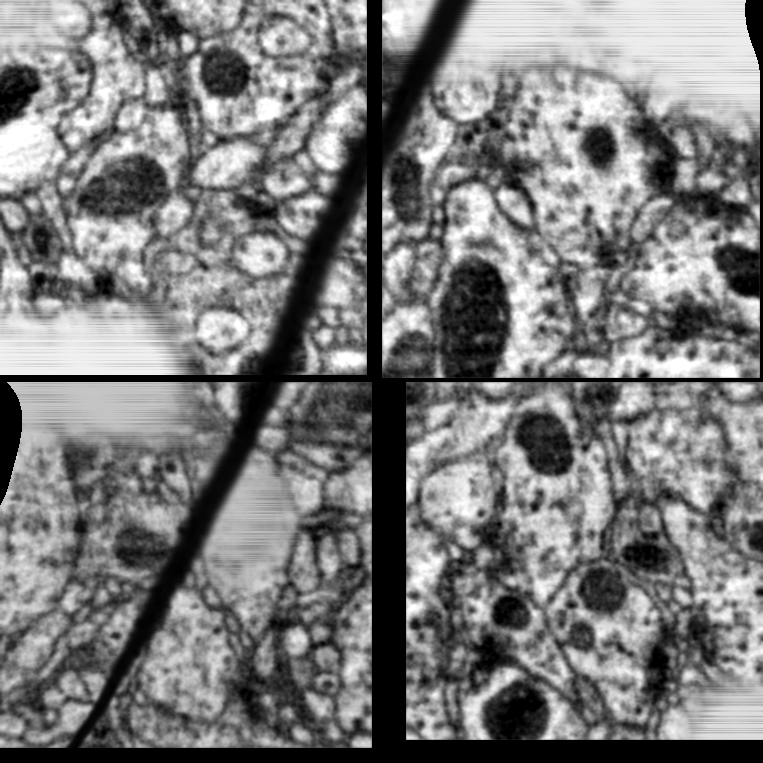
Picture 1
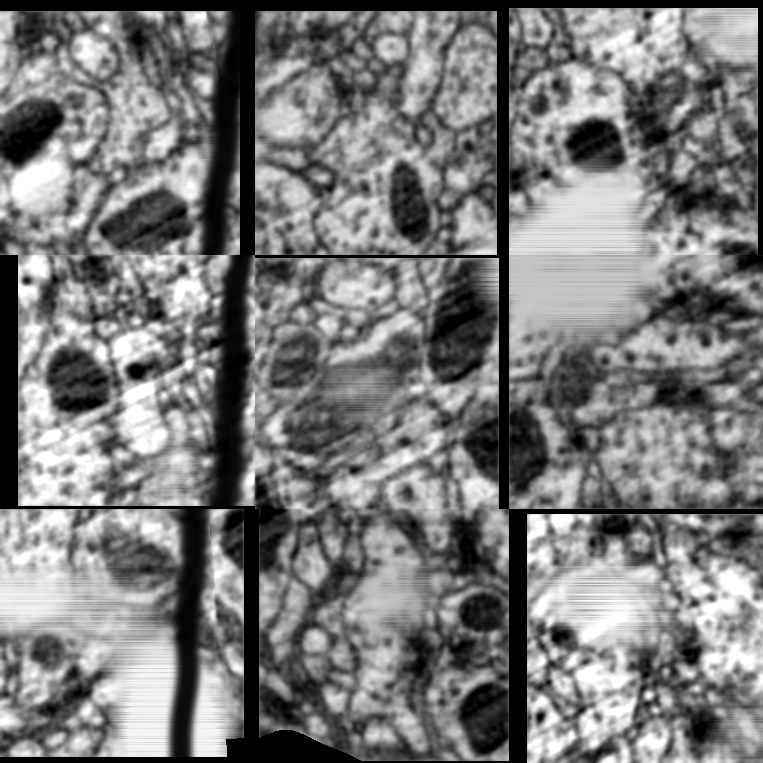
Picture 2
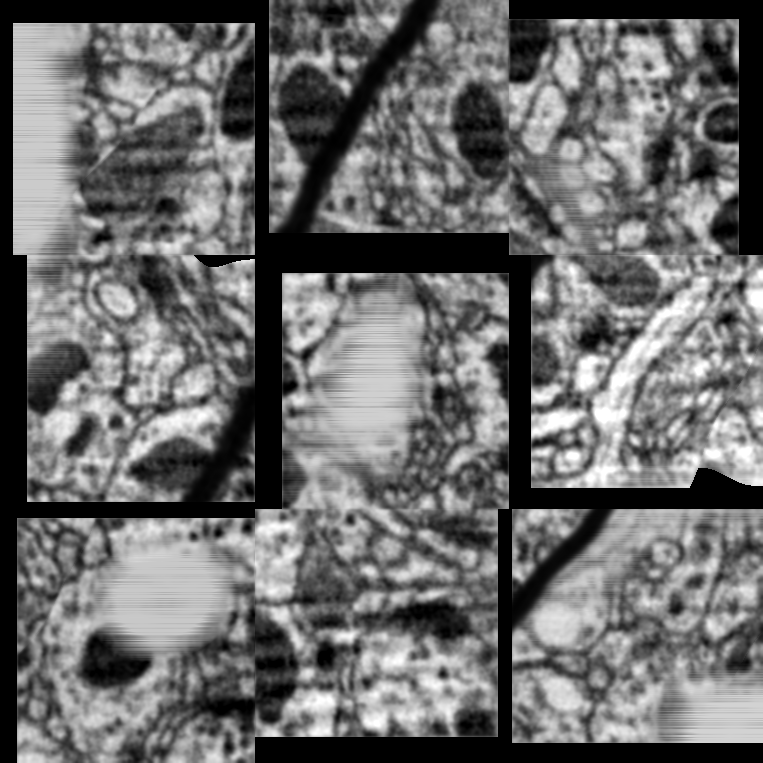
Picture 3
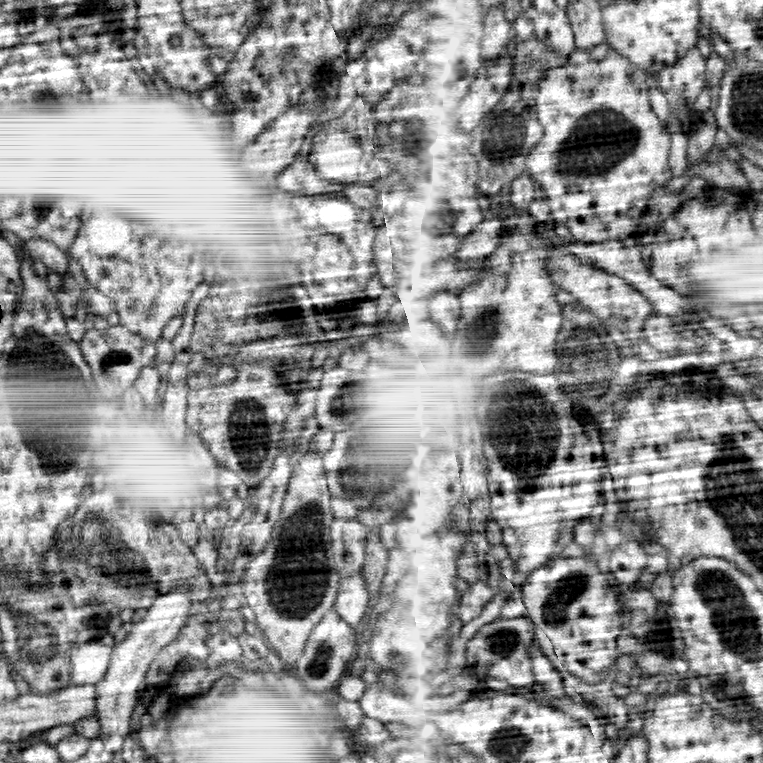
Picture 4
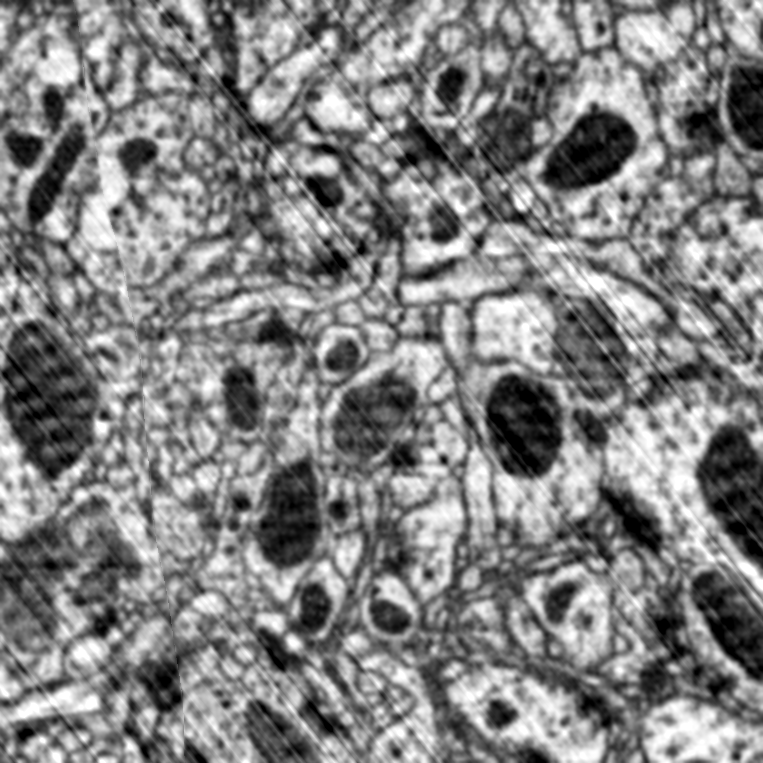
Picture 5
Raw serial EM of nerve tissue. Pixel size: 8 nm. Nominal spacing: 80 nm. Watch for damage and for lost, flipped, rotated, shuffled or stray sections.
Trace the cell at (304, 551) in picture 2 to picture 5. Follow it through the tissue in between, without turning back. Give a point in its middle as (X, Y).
(348, 551)

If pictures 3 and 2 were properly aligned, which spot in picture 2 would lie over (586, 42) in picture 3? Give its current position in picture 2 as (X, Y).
(334, 533)

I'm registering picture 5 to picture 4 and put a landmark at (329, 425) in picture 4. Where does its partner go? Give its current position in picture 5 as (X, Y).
(321, 382)

